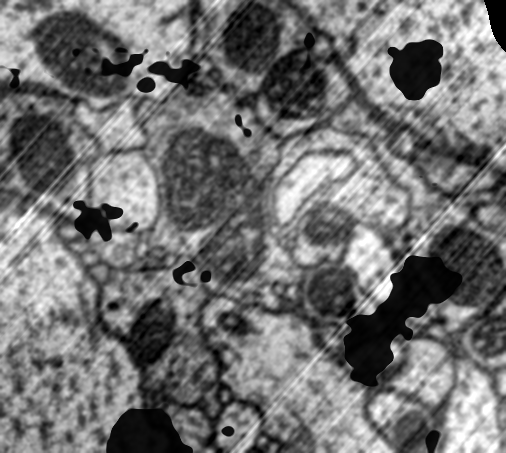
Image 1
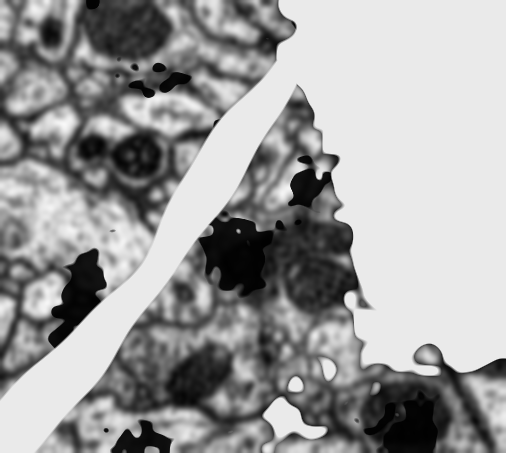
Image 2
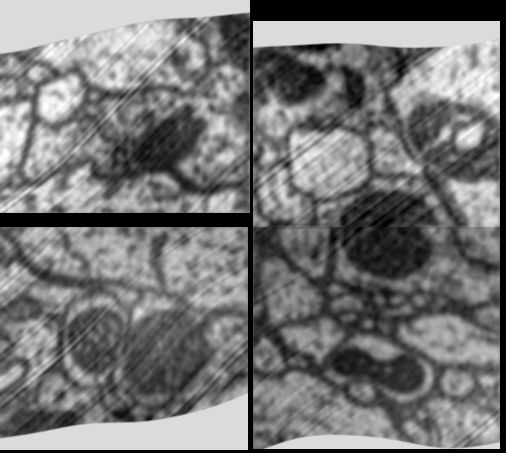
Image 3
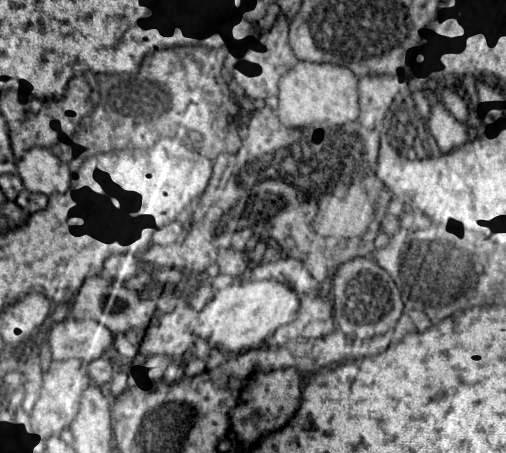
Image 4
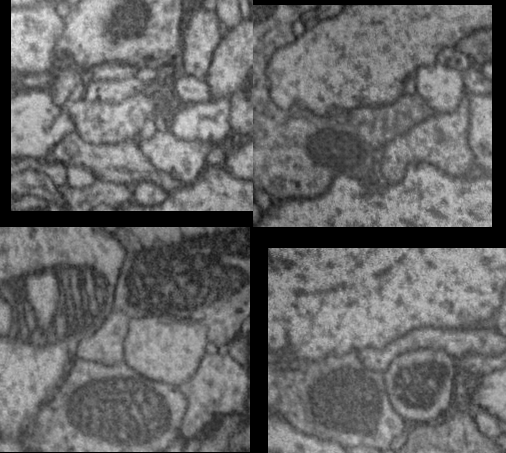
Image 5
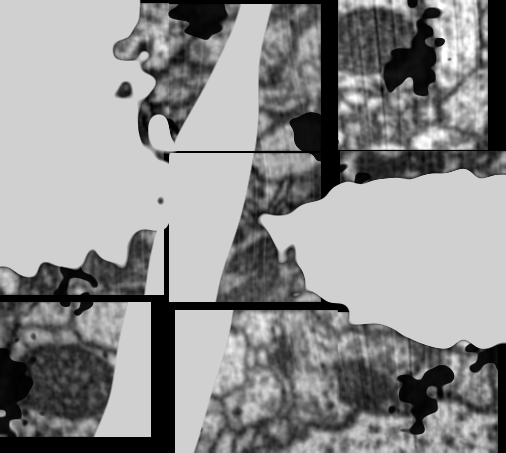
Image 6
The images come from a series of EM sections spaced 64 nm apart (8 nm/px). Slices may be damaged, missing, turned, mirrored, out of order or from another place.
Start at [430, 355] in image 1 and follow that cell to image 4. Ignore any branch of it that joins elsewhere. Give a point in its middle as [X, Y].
[62, 385]

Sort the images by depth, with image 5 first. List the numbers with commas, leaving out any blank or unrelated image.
5, 4, 6, 3, 2, 1

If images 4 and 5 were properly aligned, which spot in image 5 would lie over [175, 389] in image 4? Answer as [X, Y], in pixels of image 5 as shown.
[110, 61]

